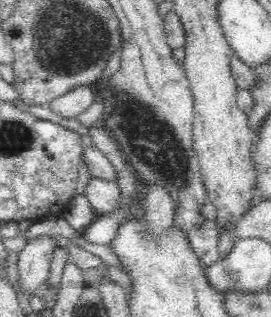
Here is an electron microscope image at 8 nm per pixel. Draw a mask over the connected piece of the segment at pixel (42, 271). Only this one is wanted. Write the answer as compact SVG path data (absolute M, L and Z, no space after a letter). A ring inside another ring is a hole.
M47 235L25 241L17 257L17 282L22 293L35 296L40 284L46 281L54 249L54 239Z

